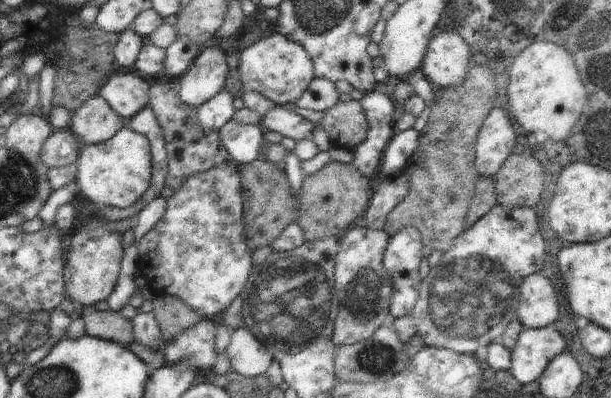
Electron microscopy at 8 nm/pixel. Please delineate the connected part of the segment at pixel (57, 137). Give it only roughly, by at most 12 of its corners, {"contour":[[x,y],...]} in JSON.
{"contour":[[69,129],[45,140],[39,159],[48,168],[77,161],[83,147]]}

